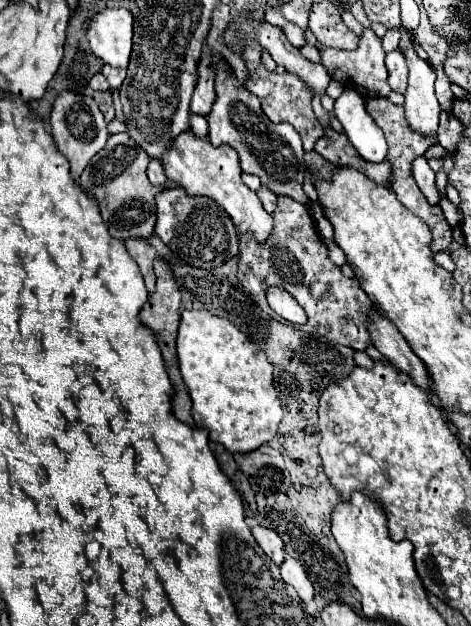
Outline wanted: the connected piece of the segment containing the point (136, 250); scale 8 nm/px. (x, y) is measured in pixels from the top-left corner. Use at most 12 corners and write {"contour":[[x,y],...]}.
{"contour":[[148,239],[126,241],[130,257],[138,263],[146,287],[154,291],[152,261],[156,249]]}

